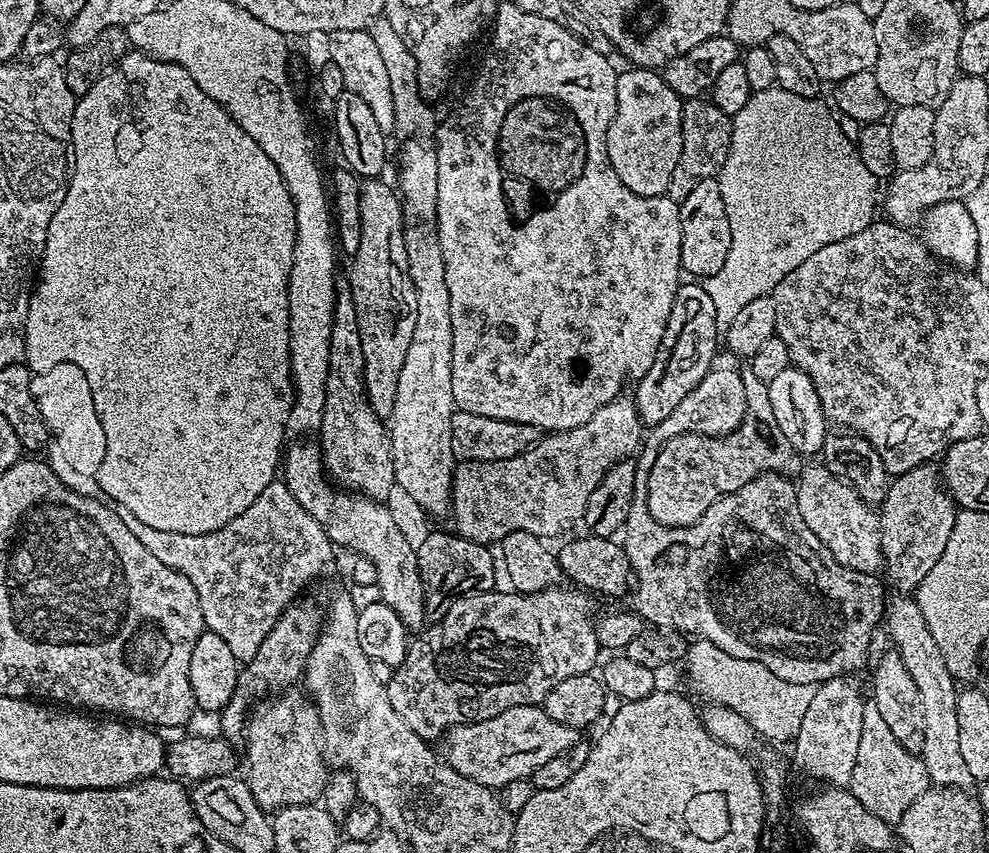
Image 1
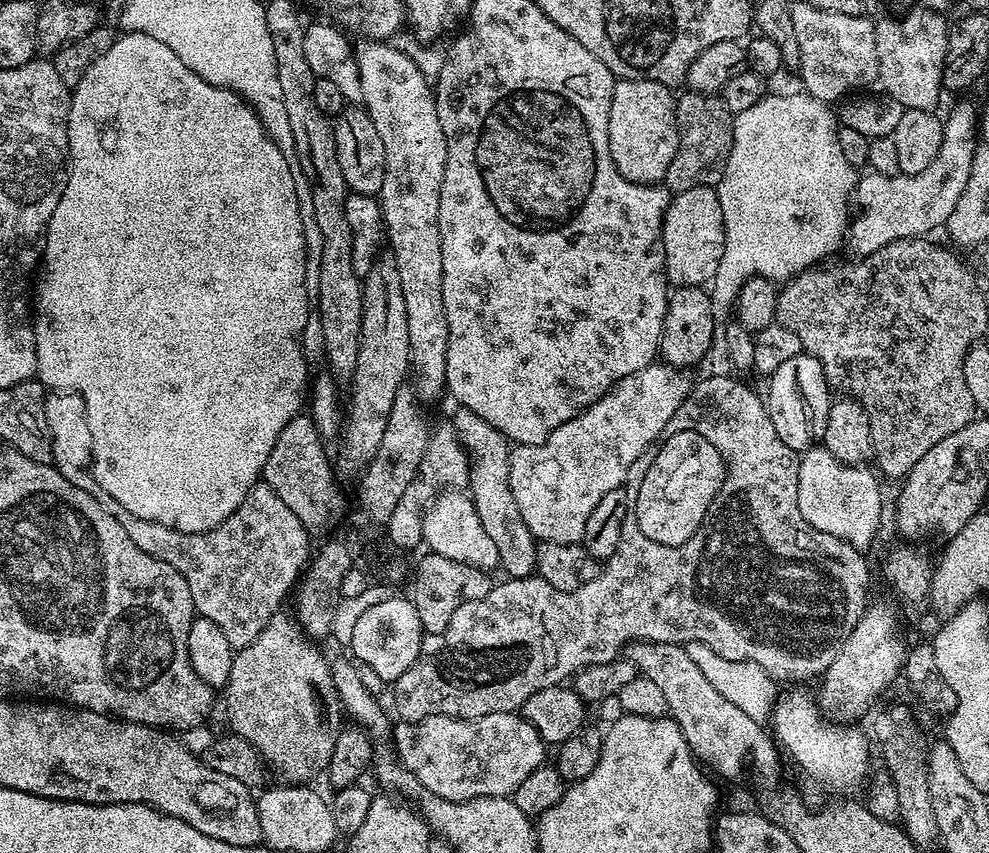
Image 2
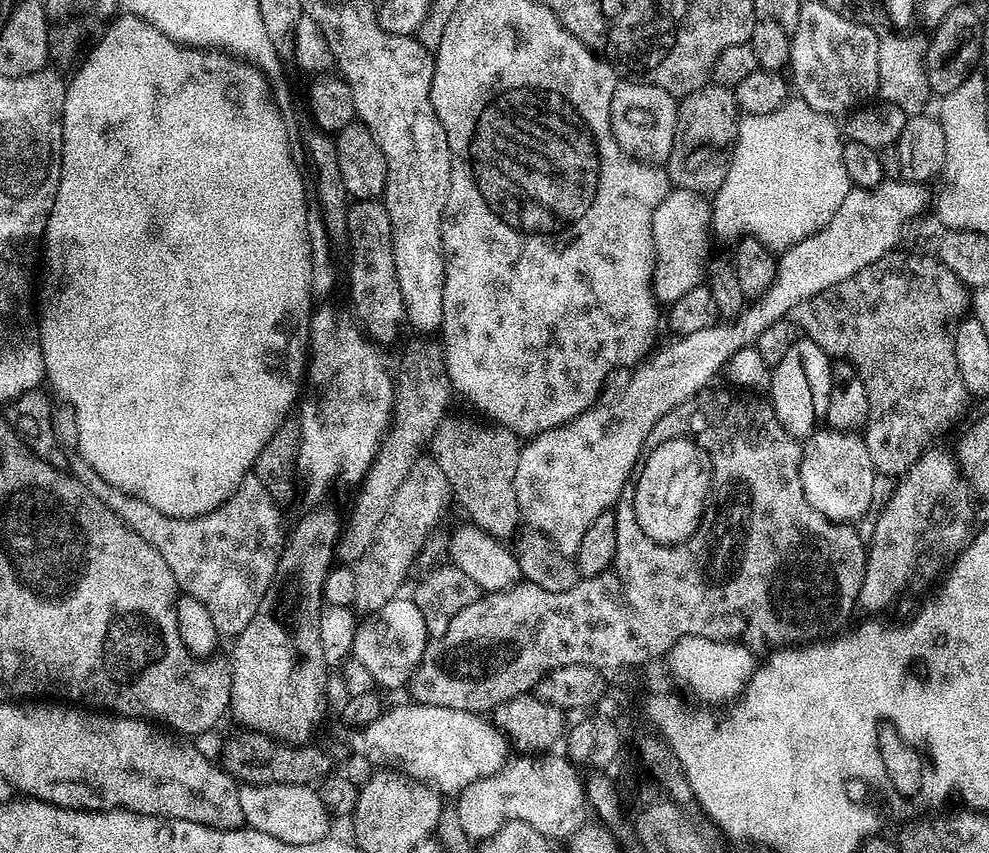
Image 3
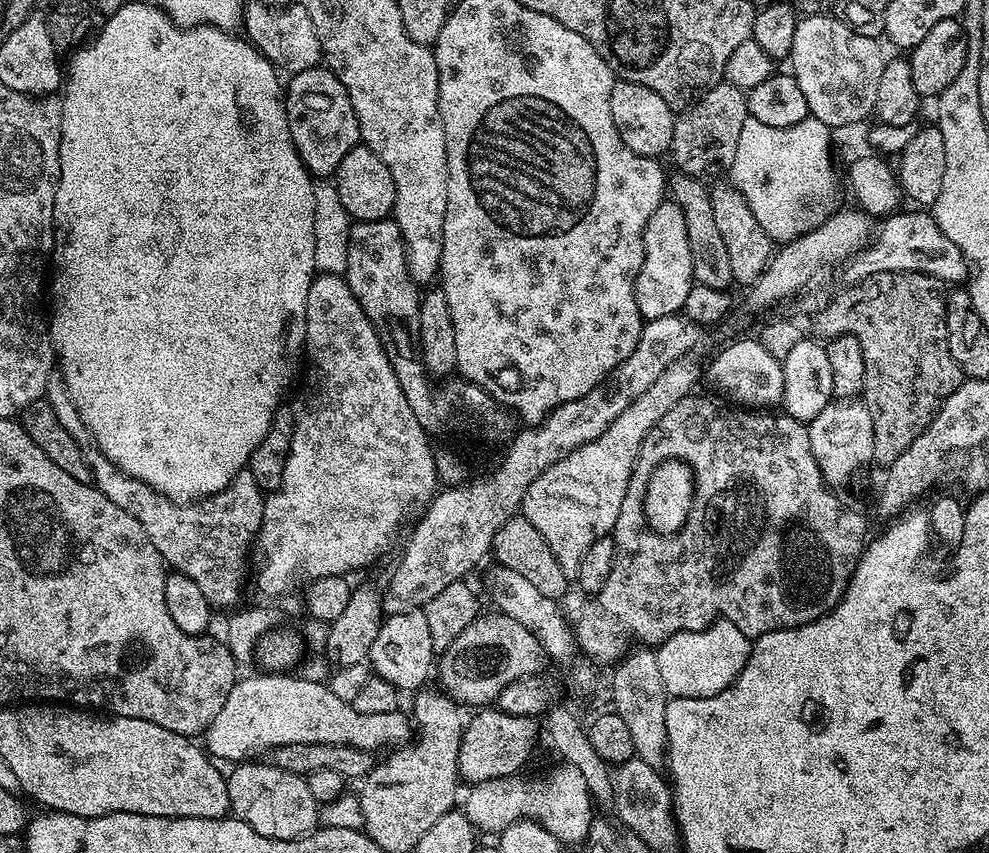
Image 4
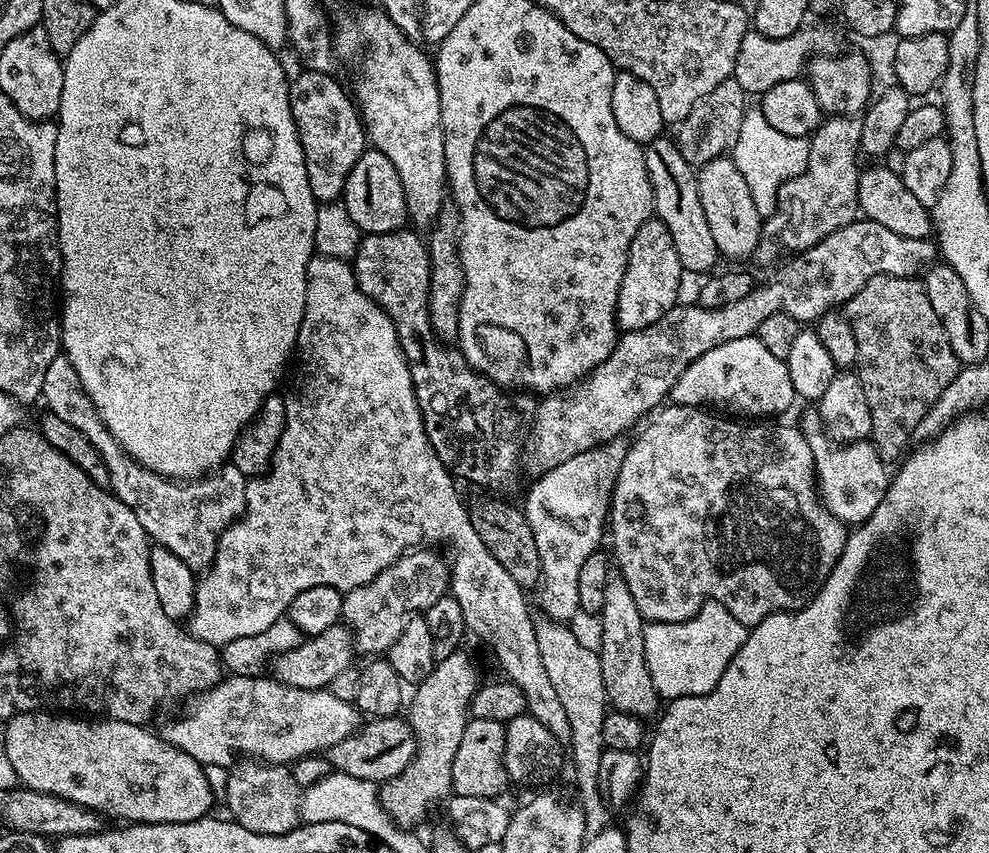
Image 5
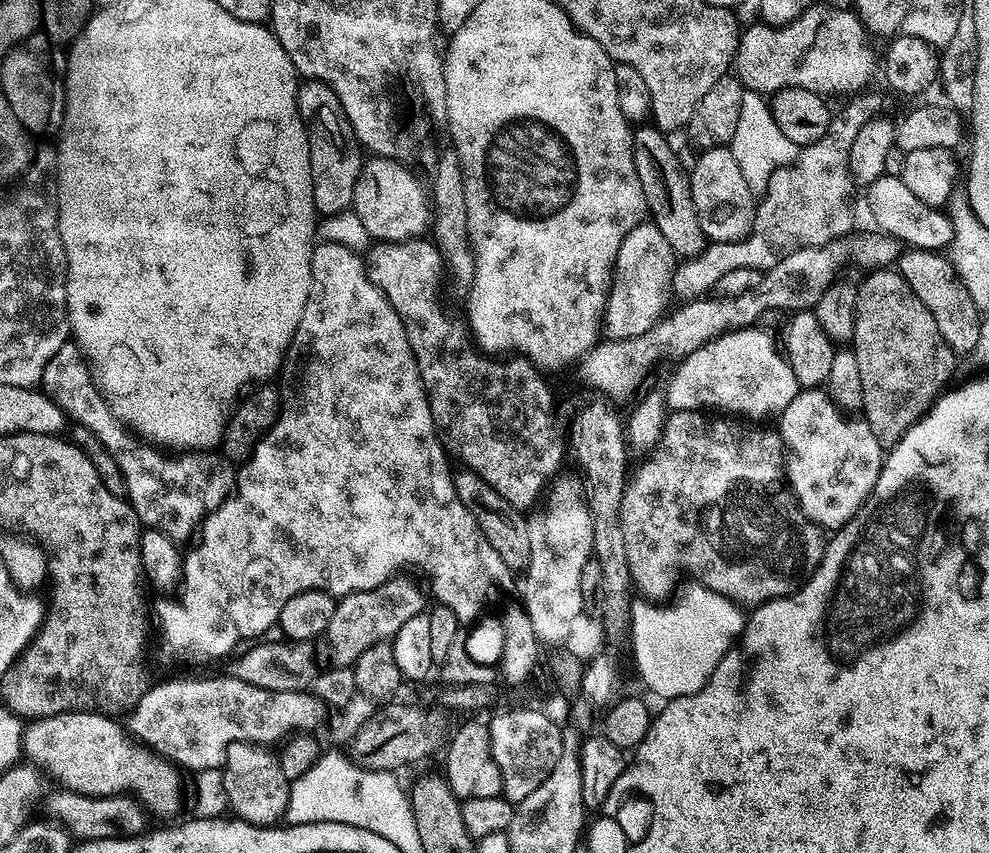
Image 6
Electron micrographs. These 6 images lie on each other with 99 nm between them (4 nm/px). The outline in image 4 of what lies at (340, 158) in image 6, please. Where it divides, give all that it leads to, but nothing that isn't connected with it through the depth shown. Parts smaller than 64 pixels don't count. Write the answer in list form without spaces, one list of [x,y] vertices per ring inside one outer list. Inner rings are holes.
[[[317,66],[310,70],[291,73],[289,82],[284,88],[284,109],[290,126],[290,138],[294,138],[294,146],[313,177],[335,177],[336,167],[346,158],[346,154],[354,145],[361,143],[358,118],[354,114],[354,106],[350,102],[350,94],[346,94],[346,86],[327,66]]]

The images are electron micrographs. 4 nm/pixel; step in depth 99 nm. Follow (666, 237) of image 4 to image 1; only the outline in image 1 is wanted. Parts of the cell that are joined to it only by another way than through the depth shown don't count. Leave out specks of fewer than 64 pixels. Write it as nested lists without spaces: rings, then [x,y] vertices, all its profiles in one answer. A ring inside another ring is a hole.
[[[719,179],[698,182],[686,198],[679,201],[682,222],[682,258],[680,267],[692,278],[707,278],[718,274],[730,254],[730,218],[726,218],[726,202],[722,202]]]

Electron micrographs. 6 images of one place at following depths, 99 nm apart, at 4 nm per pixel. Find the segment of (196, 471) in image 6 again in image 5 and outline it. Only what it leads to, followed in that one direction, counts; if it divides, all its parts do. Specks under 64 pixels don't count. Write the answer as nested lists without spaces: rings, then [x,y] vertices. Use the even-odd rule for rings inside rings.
[[[58,355],[54,358],[54,362],[50,362],[40,394],[43,403],[48,403],[47,411],[58,414],[58,418],[70,422],[70,426],[82,430],[82,434],[86,434],[86,438],[90,438],[90,446],[94,446],[94,450],[98,450],[102,462],[106,462],[106,470],[110,473],[110,491],[119,500],[126,502],[126,506],[130,506],[130,510],[134,510],[134,518],[138,518],[138,522],[142,522],[142,530],[146,530],[149,541],[153,545],[170,550],[170,554],[178,554],[178,558],[182,558],[182,562],[186,562],[186,566],[190,566],[193,570],[207,569],[216,556],[216,543],[220,541],[221,534],[244,515],[246,486],[249,477],[244,476],[242,470],[238,470],[238,466],[234,466],[230,462],[225,463],[219,469],[218,474],[209,474],[187,482],[172,480],[169,476],[163,476],[142,466],[133,456],[126,454],[126,450],[120,445],[118,438],[114,438],[114,434],[110,434],[110,430],[106,430],[106,422],[102,422],[94,402],[90,402],[90,398],[78,378],[78,370],[74,370],[70,358],[66,355]]]

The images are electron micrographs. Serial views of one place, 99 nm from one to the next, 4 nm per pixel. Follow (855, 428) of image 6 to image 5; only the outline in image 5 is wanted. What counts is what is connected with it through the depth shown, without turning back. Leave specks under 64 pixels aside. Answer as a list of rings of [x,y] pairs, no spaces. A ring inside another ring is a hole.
[[[810,410],[798,421],[800,433],[806,438],[806,442],[812,451],[812,457],[816,463],[814,473],[815,483],[818,485],[820,499],[825,508],[829,508],[839,520],[849,526],[859,526],[874,514],[874,510],[884,501],[884,492],[890,483],[890,472],[887,472],[886,462],[876,453],[875,446],[867,439],[856,440],[852,443],[833,442],[825,431],[825,423],[820,420],[816,410]]]

